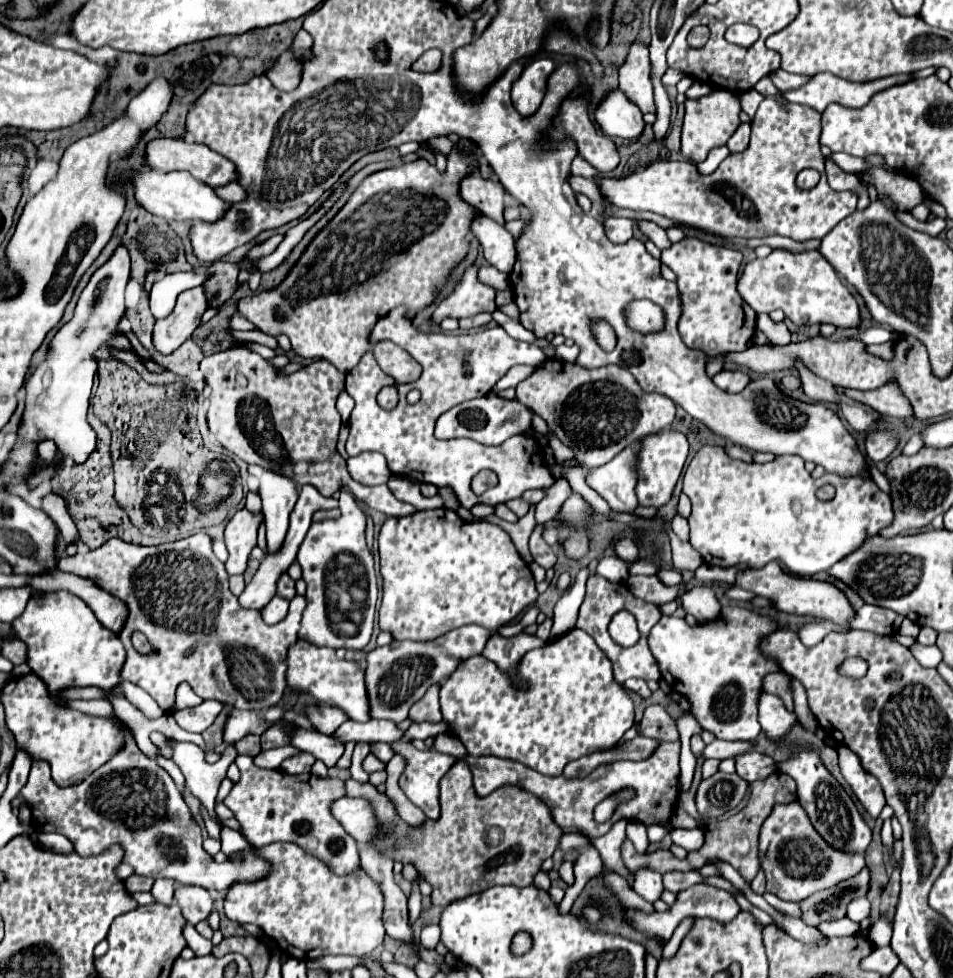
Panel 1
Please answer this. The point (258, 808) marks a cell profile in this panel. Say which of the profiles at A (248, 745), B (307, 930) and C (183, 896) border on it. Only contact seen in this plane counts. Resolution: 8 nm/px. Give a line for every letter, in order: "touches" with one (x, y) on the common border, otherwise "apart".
A: touches (246, 754)
B: touches (311, 854)
C: apart

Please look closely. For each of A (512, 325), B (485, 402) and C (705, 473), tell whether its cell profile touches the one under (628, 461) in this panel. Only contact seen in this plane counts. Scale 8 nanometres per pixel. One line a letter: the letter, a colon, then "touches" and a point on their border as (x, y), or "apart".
A: apart
B: apart
C: apart

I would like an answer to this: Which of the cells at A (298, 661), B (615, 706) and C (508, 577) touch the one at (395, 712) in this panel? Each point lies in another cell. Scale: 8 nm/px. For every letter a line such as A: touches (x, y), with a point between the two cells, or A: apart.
A: touches (367, 692)
B: touches (459, 664)
C: touches (446, 632)

